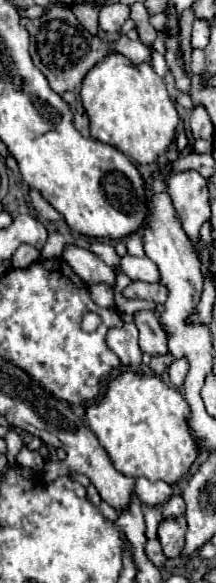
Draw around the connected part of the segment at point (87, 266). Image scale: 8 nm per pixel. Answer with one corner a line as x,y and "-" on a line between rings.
74,244
66,246
62,258
70,264
70,268
88,284
108,284
110,288
116,286
116,274
110,266
106,266
96,254
90,250
78,248

